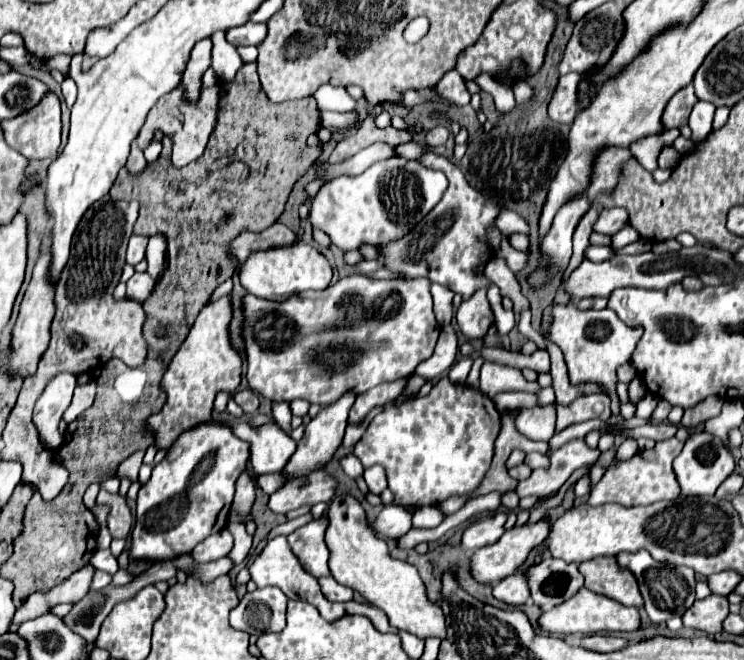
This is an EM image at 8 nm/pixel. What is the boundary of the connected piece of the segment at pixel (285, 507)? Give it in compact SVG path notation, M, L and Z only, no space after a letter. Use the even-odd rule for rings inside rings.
M315 471L307 477L289 481L279 491L275 491L269 497L269 509L273 513L287 513L303 505L315 505L321 501L329 503L335 497L335 489L337 481L329 473Z

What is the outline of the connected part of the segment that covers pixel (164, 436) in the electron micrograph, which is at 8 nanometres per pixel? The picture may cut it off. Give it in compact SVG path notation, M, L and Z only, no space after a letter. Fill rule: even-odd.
M227 295L221 297L219 301L207 303L197 315L187 339L171 359L161 379L161 389L165 391L167 401L159 413L153 413L145 421L145 429L153 435L157 449L169 449L183 431L209 421L217 391L233 391L239 385L241 359L229 345L227 335L229 321L231 321L231 307Z

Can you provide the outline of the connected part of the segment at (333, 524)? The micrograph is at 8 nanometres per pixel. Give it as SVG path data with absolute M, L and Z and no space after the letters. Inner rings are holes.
M335 497L327 509L329 527L327 527L327 547L329 547L329 569L331 575L359 591L371 605L379 607L389 623L401 631L413 633L419 639L445 637L445 617L443 611L427 597L427 589L417 573L417 569L405 561L397 561L389 555L389 547L377 533L371 529L365 509L355 497Z

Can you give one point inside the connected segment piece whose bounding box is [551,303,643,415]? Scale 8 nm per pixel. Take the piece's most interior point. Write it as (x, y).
(595, 343)

